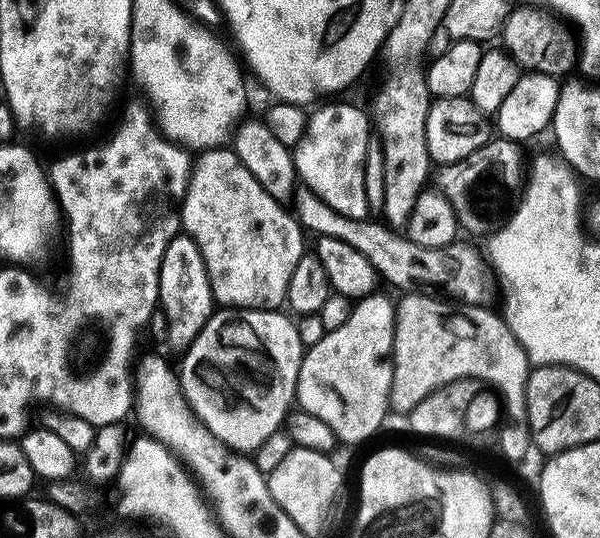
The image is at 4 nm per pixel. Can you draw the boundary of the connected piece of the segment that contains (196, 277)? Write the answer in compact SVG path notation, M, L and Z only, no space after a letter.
M176 236L169 248L165 248L159 269L159 306L167 321L166 348L185 352L213 313L211 281L205 260L192 238Z

